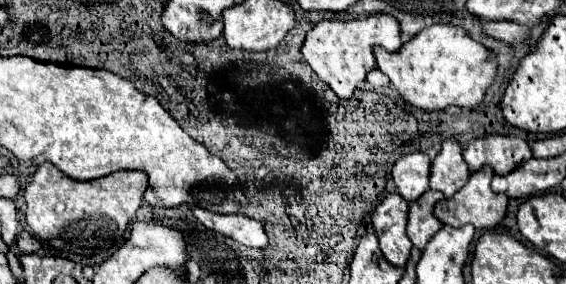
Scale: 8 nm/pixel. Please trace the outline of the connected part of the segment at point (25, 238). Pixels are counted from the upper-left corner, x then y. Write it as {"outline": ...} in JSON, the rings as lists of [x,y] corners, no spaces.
{"outline":[[[20,232],[16,238],[16,246],[20,252],[30,254],[30,252],[38,252],[38,248],[42,248],[42,242],[36,236],[32,236],[30,232]]]}

